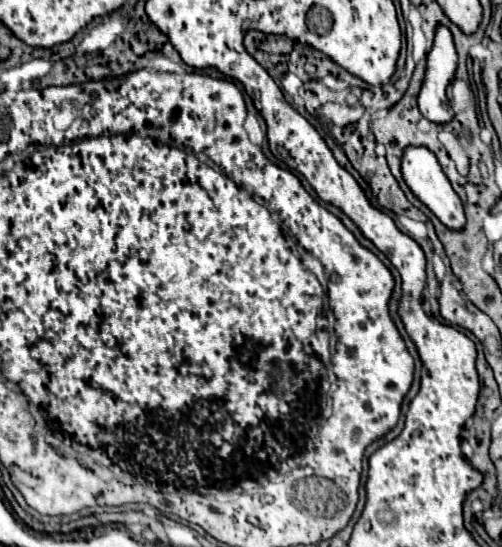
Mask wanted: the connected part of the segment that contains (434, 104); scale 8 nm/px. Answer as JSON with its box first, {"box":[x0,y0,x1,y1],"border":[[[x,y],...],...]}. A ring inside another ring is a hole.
{"box":[418,26,456,124],"border":[[[438,26],[434,46],[428,54],[428,70],[418,94],[418,106],[426,120],[434,124],[446,124],[454,118],[454,110],[448,106],[446,86],[452,82],[456,72],[456,50],[448,28]]]}

